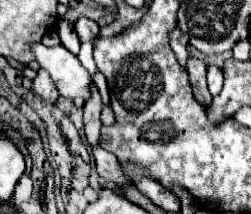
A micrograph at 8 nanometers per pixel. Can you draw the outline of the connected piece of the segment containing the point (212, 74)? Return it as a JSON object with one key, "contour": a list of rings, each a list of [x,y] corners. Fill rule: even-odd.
{"contour":[[[211,65],[207,69],[207,83],[209,83],[209,91],[211,95],[215,97],[217,93],[221,93],[221,87],[223,87],[223,71],[215,65]]]}

